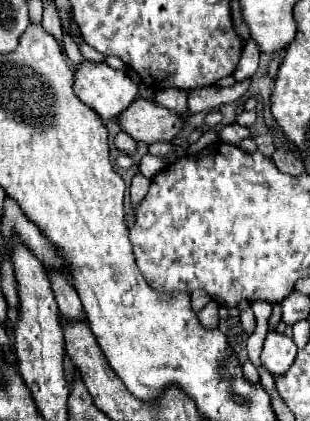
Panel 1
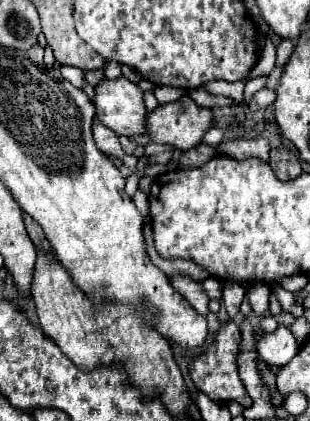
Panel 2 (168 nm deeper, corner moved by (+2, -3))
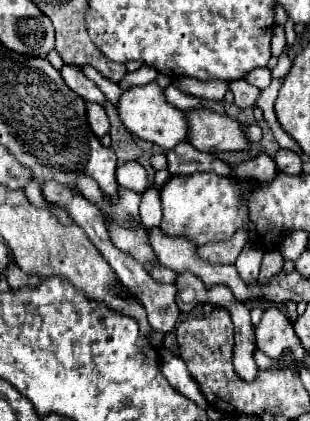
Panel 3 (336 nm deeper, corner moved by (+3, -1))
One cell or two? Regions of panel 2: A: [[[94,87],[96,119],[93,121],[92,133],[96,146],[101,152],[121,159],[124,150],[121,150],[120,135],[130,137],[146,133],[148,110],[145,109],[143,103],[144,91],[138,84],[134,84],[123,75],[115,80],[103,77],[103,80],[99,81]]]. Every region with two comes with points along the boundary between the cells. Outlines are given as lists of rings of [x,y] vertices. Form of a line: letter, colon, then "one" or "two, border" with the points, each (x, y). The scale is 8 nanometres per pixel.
A: two, border (96, 119), (108, 127), (119, 135)

